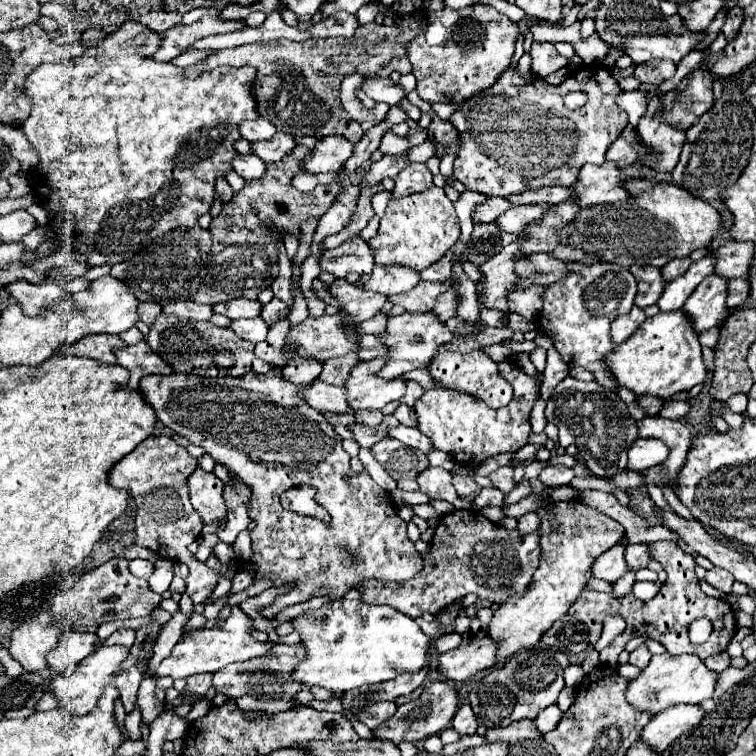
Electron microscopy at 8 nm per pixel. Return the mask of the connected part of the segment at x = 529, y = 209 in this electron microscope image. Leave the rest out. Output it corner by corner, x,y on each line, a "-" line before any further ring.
525,204
509,208
503,216
499,216
495,222
505,230
513,234
525,232
531,224
539,222
549,210
549,204

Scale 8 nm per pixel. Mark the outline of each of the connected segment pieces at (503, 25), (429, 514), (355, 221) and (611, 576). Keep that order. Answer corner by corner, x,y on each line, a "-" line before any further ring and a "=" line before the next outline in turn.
473,4
461,10
443,8
439,12
429,12
427,28
407,46
419,98
427,100
425,92
429,82
435,84
435,78
439,94
445,96
443,104
461,104
467,96
471,98
473,94
487,90
509,66
517,36
519,26
493,6
=
418,504
413,506
413,512
415,515
419,516
424,520
428,519
437,519
441,516
435,511
432,505
430,504
=
381,184
369,186
367,190
361,190
361,196
359,196
359,200
357,200
357,210
355,210
355,214
353,214
353,218
351,218
351,224
345,226
345,230
341,230
339,234
329,236
329,238
325,240
325,250
331,250
331,248
339,246
341,242
345,242
345,240
349,240
349,238
353,238
353,236
359,236
359,232
361,232
361,230
367,226
367,222
375,216
373,206
371,206
371,196
373,196
375,192
381,192
381,190
383,190
=
617,544
613,546
613,550
601,554
601,558
597,558
597,562
593,564
593,576
607,582
615,582
625,576
629,572
629,566
625,562
625,548
625,544

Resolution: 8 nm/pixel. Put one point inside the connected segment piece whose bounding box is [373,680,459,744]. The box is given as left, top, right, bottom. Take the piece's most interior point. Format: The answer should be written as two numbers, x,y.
433,710

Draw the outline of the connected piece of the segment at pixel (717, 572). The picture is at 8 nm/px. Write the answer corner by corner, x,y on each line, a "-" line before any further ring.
711,568
711,570
707,572
707,578
705,578
705,580
707,580
711,586
715,586
717,590
725,592
725,594
731,594
731,584
735,582
733,574
727,572
727,570
723,570
723,568

